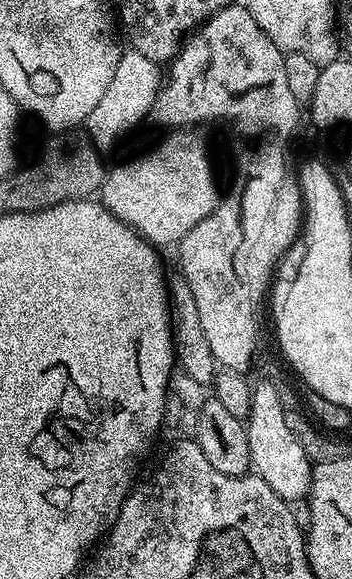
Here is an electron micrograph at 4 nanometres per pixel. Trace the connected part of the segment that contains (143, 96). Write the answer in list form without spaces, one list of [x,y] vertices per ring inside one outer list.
[[[129,48],[122,53],[119,65],[115,68],[114,79],[83,123],[87,128],[86,135],[98,151],[106,152],[121,136],[150,115],[163,85],[163,74],[159,70],[158,63],[148,60],[147,56],[137,50]]]

